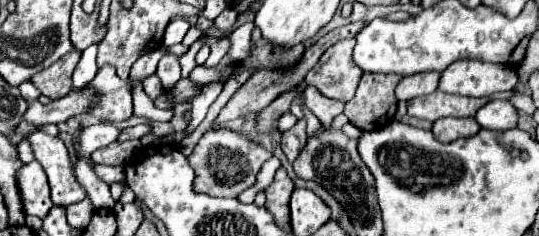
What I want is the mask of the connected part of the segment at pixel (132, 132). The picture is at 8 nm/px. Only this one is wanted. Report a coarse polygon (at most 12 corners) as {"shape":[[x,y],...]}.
{"shape":[[136,125],[122,129],[118,141],[140,139],[150,133],[150,125]]}

